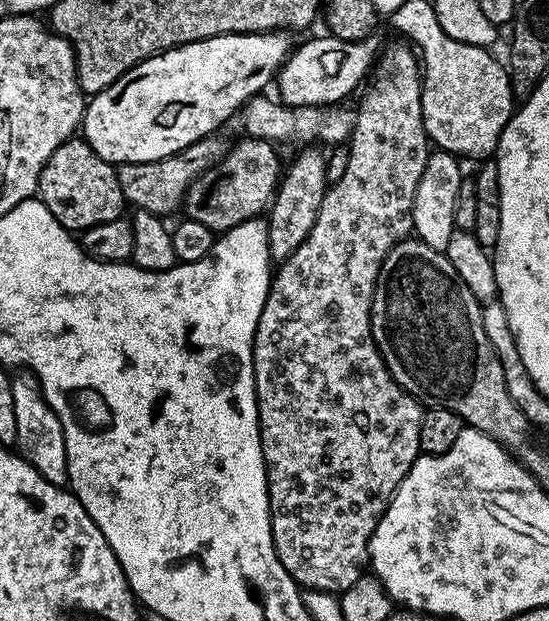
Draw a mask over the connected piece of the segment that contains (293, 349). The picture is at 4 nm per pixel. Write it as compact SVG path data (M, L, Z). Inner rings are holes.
M398 40L381 51L372 70L372 81L365 87L366 95L358 106L358 114L353 115L352 129L348 139L348 169L344 176L336 180L327 189L324 200L320 204L320 212L316 216L316 224L312 224L312 232L288 256L285 262L277 267L273 275L270 291L266 297L264 308L260 312L258 327L254 333L254 391L258 397L258 431L262 437L262 455L266 461L266 487L270 497L270 527L274 537L274 547L278 553L280 564L291 574L299 587L306 590L319 590L320 593L341 596L356 580L363 577L370 561L370 537L386 511L386 505L396 492L396 488L404 480L404 476L412 468L414 461L420 457L420 420L423 405L410 394L406 394L396 384L396 380L388 372L384 360L374 343L370 331L370 305L374 295L374 285L382 267L384 256L404 239L411 237L414 221L410 213L416 196L416 184L420 184L420 176L424 176L424 164L432 153L428 141L424 120L421 119L422 67L419 55L413 45Z

